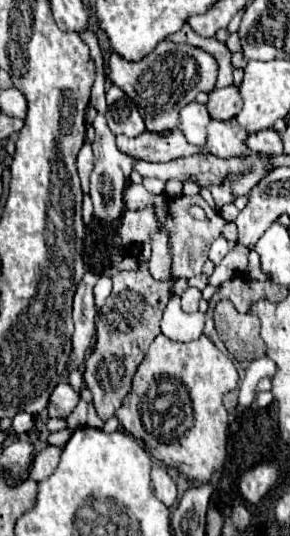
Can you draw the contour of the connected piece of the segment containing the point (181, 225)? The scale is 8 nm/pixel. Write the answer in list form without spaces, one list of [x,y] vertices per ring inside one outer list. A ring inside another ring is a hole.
[[[179,196],[173,200],[169,216],[167,216],[167,228],[169,228],[169,236],[171,236],[171,248],[173,248],[173,266],[171,266],[171,278],[191,278],[195,276],[193,268],[203,268],[205,260],[207,260],[207,250],[211,246],[211,242],[215,238],[219,238],[221,234],[225,238],[231,238],[231,242],[237,240],[237,226],[233,222],[225,222],[217,212],[213,212],[207,202],[201,196]],[[189,206],[201,206],[207,214],[205,220],[195,220],[189,214]]]

